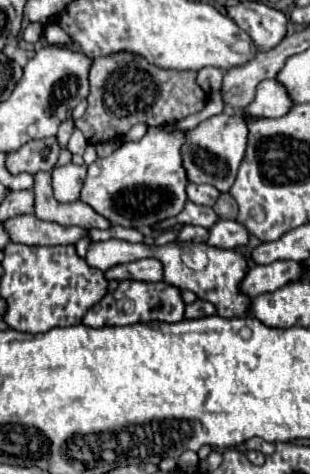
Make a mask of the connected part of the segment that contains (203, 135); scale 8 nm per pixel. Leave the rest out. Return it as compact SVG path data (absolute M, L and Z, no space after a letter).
M220 114L210 120L200 122L194 130L186 134L186 144L182 146L184 168L188 180L194 184L212 184L218 192L228 192L236 180L238 166L246 152L248 128L236 114Z

